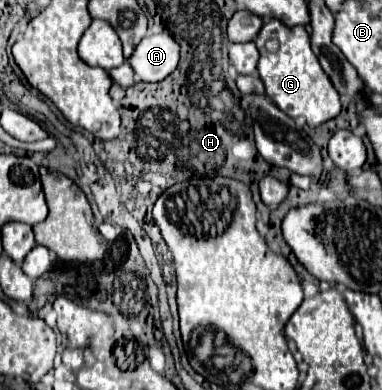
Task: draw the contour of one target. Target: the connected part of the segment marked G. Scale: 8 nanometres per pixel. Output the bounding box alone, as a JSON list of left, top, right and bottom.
[257,20,341,128]

